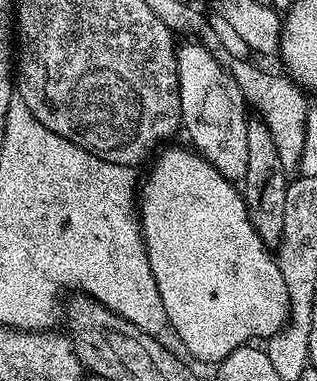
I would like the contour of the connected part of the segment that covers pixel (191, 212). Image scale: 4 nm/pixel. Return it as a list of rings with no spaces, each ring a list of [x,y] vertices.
[[[172,147],[161,148],[155,154],[156,162],[154,157],[148,182],[139,186],[140,232],[144,235],[150,271],[154,271],[158,295],[170,329],[184,344],[189,358],[219,363],[236,348],[251,341],[260,341],[256,339],[267,340],[277,333],[276,309],[284,311],[288,307],[286,283],[273,250],[262,243],[246,215],[243,192],[191,148],[168,148]]]

